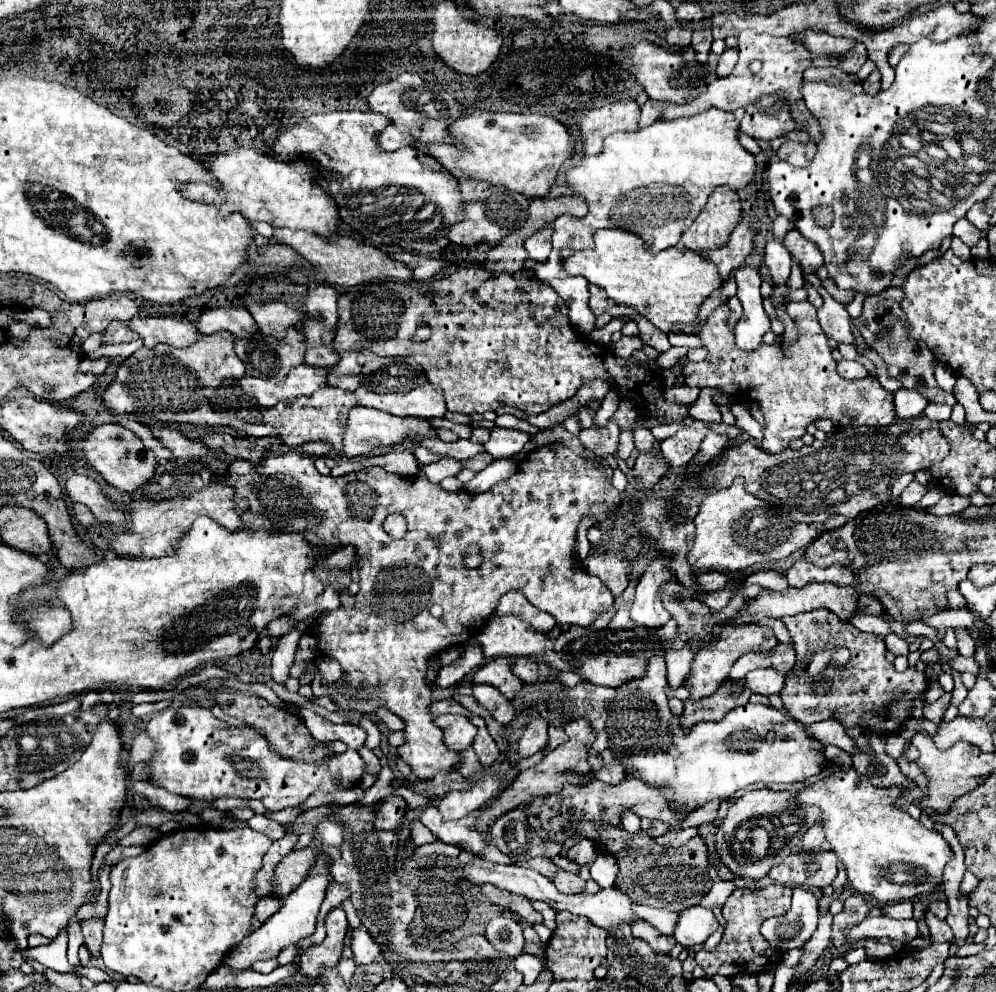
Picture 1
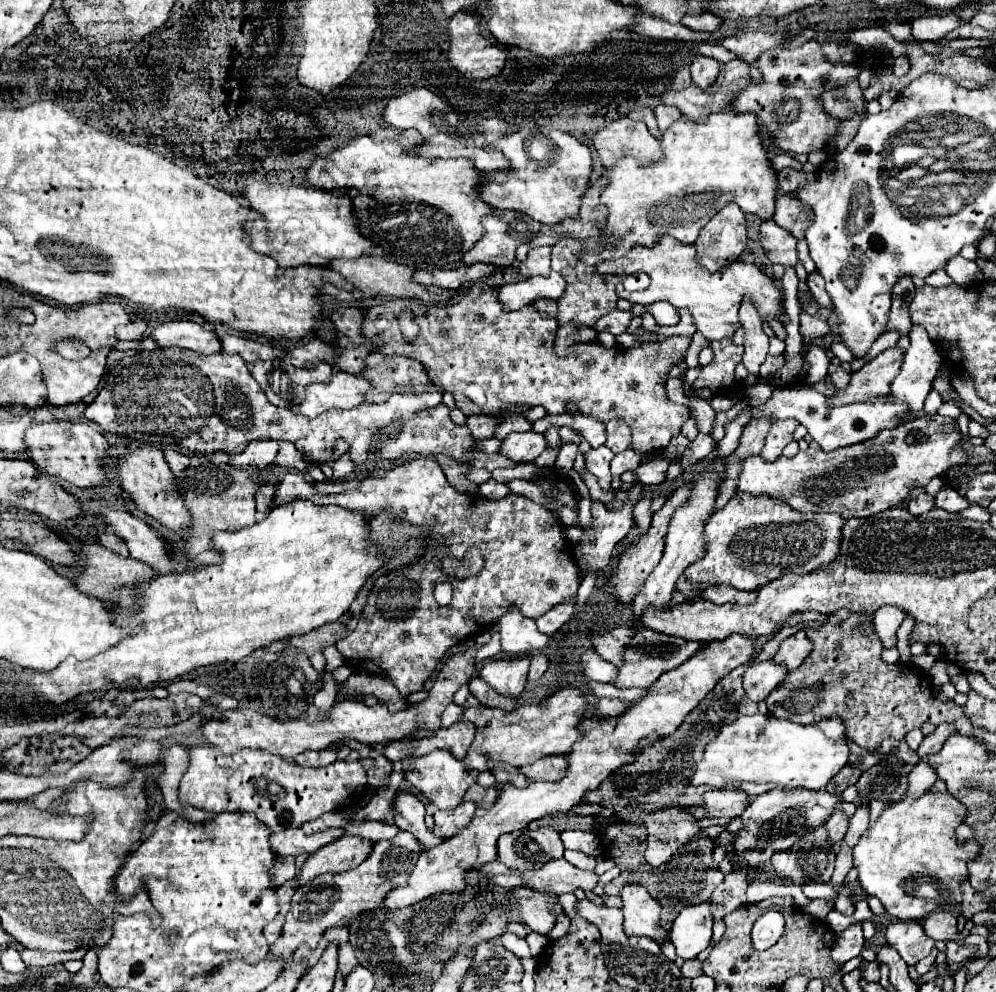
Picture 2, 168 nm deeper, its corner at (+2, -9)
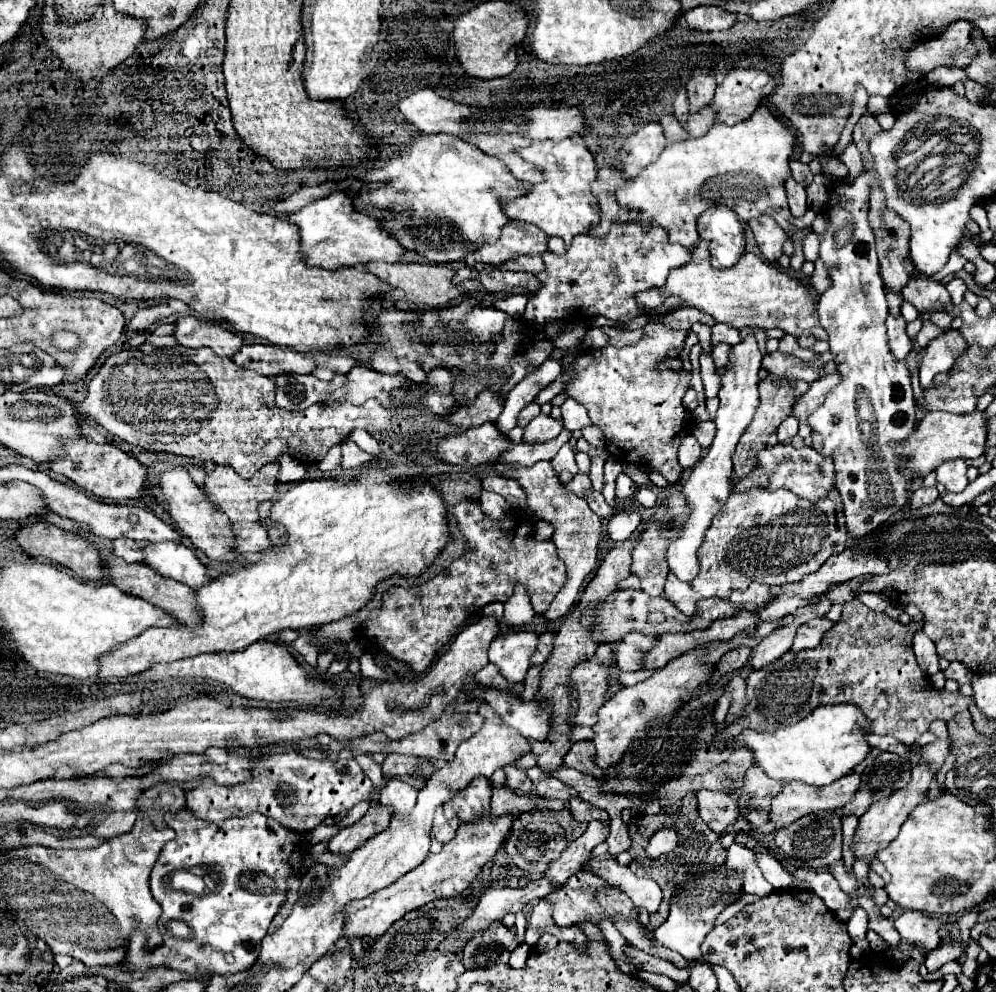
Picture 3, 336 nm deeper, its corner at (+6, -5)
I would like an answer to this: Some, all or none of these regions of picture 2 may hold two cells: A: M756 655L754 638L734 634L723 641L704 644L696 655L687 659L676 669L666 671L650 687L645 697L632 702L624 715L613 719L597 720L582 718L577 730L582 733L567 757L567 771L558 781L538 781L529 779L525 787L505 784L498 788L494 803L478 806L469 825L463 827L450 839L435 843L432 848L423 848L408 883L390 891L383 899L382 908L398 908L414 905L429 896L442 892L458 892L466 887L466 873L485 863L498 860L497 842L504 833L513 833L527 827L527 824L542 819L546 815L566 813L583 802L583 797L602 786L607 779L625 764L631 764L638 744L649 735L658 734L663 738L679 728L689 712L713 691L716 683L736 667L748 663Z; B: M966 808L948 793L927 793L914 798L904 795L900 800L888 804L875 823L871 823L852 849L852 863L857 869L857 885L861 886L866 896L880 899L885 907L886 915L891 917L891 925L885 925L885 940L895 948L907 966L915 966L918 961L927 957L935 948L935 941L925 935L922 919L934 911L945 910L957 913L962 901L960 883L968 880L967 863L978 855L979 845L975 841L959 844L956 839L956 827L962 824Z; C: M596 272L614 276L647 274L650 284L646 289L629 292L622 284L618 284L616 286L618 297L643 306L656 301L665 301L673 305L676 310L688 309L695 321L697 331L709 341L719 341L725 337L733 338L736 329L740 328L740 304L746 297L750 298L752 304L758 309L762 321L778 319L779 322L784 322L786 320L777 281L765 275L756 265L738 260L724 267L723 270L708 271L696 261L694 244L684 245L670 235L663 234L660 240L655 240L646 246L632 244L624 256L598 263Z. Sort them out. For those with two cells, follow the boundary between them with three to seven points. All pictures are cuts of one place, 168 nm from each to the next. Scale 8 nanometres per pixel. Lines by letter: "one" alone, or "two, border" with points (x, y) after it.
A: one
B: two, border (893, 920), (916, 920), (921, 922)
C: one

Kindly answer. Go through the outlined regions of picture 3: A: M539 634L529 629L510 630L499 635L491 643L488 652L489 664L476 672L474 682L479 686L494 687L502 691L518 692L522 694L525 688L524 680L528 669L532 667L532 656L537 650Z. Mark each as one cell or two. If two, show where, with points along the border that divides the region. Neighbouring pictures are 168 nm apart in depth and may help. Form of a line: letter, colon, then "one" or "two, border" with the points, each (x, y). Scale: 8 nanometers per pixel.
A: two, border (490, 662), (511, 682), (523, 682)

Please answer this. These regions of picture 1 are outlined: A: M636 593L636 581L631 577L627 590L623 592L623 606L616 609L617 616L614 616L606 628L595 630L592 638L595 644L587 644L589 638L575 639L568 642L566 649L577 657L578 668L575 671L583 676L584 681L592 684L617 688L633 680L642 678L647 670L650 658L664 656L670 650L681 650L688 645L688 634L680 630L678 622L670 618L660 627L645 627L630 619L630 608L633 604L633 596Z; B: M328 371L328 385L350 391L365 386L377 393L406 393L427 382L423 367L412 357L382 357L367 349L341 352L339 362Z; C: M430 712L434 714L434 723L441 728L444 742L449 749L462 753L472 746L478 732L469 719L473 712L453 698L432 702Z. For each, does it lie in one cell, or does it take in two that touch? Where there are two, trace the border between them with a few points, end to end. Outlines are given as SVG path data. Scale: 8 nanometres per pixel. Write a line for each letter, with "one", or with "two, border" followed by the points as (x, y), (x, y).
A: one
B: one
C: two, border (434, 717), (440, 714), (454, 713), (468, 718)

